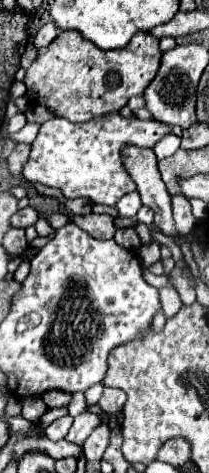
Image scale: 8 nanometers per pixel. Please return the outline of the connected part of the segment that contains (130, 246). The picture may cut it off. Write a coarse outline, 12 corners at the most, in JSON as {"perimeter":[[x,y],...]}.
{"perimeter":[[136,229],[116,231],[114,241],[128,251],[138,251]]}

